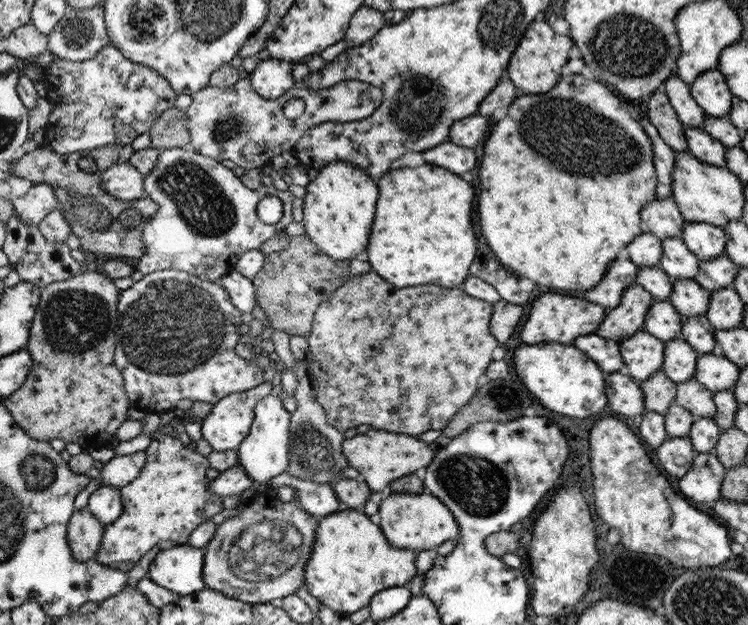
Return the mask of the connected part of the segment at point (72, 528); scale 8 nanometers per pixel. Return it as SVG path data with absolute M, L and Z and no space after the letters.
M87 508L74 509L66 526L66 539L71 556L77 562L87 562L89 558L94 558L102 532L102 524L99 524Z

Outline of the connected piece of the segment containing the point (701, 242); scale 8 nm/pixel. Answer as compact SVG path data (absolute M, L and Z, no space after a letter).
M684 221L679 238L699 261L711 261L724 255L725 233L713 224Z

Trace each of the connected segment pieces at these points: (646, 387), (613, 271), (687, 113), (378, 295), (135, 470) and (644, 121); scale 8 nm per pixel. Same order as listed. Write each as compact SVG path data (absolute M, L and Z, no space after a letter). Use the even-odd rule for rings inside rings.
M662 369L639 381L638 385L643 394L645 410L663 415L667 412L669 404L674 403L676 384L665 376Z
M623 254L617 256L616 260L607 266L601 282L589 290L582 291L582 298L604 309L615 308L627 284L629 286L634 284L635 274L637 274L637 265L630 262Z
M677 75L667 78L663 82L663 90L671 108L682 126L691 126L702 129L704 122L703 110L690 96L689 88Z
M367 272L367 274L359 275L349 275L344 281L343 284L340 284L328 297L327 300L324 300L319 304L316 308L313 322L311 323L311 330L307 336L305 336L308 347L307 354L304 356L303 362L306 363L306 369L308 373L308 378L311 380L311 386L313 391L315 391L316 401L323 407L323 412L325 413L325 418L327 424L330 424L333 428L336 428L340 433L345 432L347 428L361 426L361 424L365 424L365 426L369 426L369 428L373 428L373 430L385 430L385 432L393 432L396 434L404 434L411 435L416 437L418 434L423 434L423 432L427 432L427 430L441 430L441 428L445 428L447 426L447 420L451 420L451 416L455 416L459 410L461 410L462 406L465 406L469 400L473 398L473 394L477 392L477 386L481 385L481 382L477 384L477 380L485 374L485 368L487 368L487 364L491 362L491 352L493 352L493 348L498 346L498 342L495 342L495 337L492 334L489 334L489 316L491 316L491 312L493 312L492 304L487 302L483 302L483 300L477 300L477 298L471 298L465 292L461 292L461 290L453 290L453 288L439 288L439 286L431 286L431 284L423 284L423 286L409 286L409 288L395 288L395 286L391 286L389 282L385 282L383 278L379 278L375 272Z
M137 451L127 455L114 456L99 469L99 486L123 488L141 471L145 462L145 452Z
M638 118L637 120L642 125L643 131L650 139L653 148L653 166L657 180L655 196L659 200L670 198L674 153L669 146L663 143L663 140L657 135L656 129L647 118Z

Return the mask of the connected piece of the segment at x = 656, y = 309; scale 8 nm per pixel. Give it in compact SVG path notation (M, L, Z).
M653 300L647 314L643 316L642 330L657 338L662 343L673 338L680 338L683 316L668 300Z

